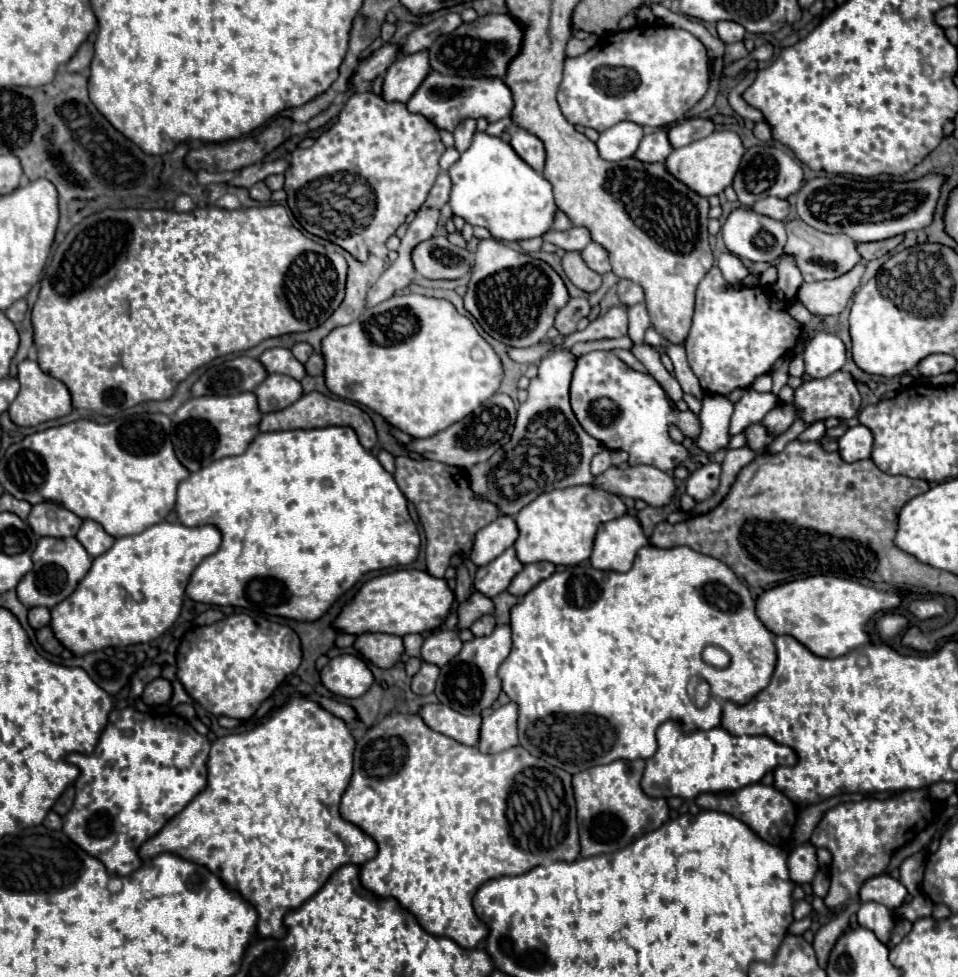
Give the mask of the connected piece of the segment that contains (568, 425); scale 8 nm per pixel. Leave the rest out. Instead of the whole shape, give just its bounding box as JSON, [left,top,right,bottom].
[469,350,603,516]

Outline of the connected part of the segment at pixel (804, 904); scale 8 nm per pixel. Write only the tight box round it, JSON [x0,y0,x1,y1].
[792,900,812,920]

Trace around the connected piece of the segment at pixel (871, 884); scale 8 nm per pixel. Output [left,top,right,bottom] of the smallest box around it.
[859,874,907,908]

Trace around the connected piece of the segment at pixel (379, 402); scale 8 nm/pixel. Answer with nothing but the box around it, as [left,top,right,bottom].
[321,294,503,438]

